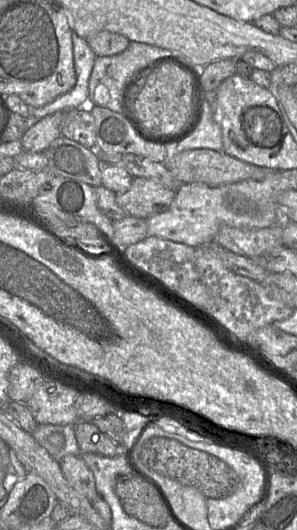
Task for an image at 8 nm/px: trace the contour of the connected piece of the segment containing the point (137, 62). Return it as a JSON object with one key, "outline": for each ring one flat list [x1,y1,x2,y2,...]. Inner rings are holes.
{"outline":[[130,41,129,46,122,52,113,56,96,57,89,80,89,98,92,104,108,108,114,112,121,112,121,95,125,83,132,75,150,64,172,55,180,53,149,45,146,43]]}

